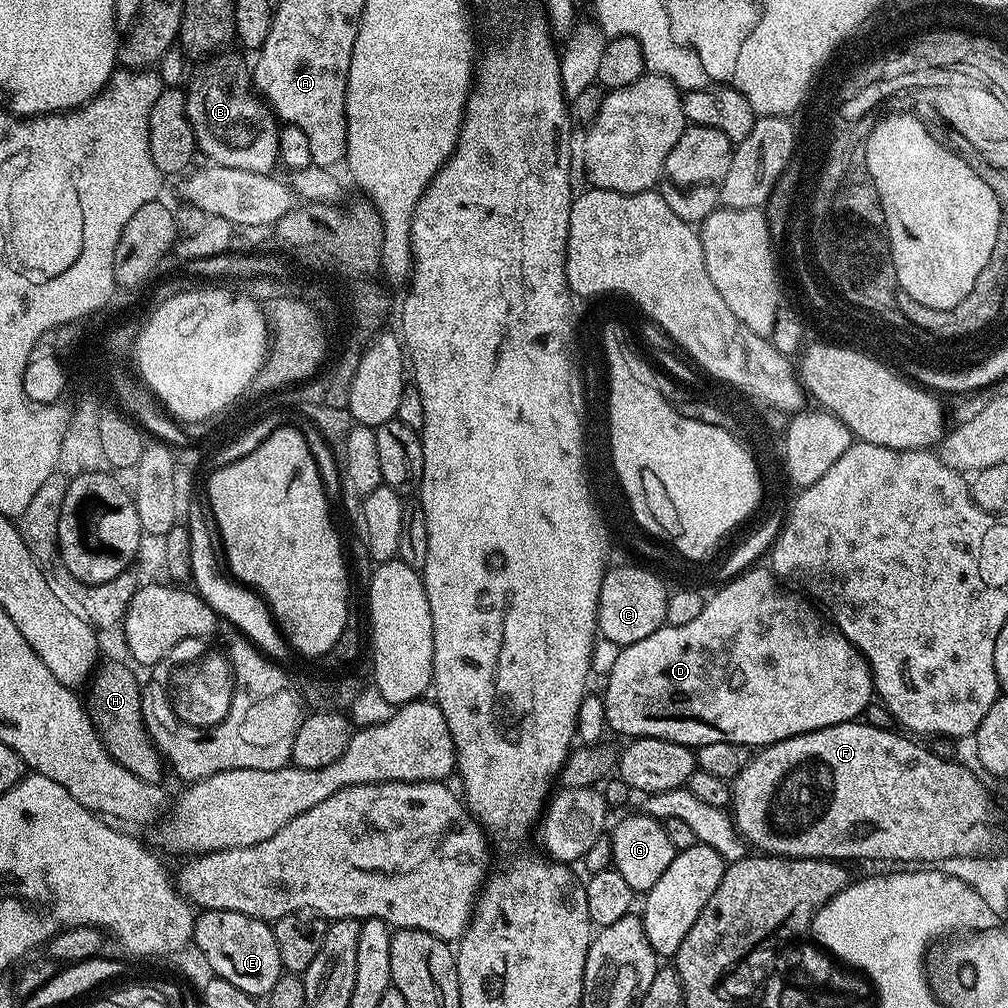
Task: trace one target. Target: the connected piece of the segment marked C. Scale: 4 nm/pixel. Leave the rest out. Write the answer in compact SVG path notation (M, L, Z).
M621 571L608 576L604 586L604 594L598 603L596 627L599 635L605 640L621 646L642 642L642 638L650 638L654 630L665 627L666 601L661 585L645 572Z

